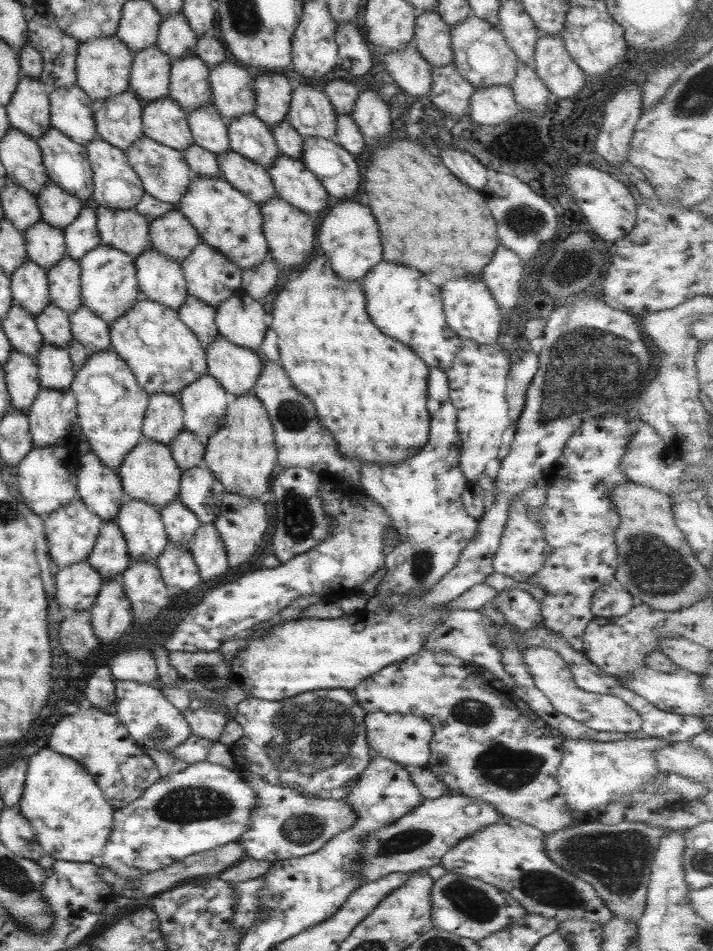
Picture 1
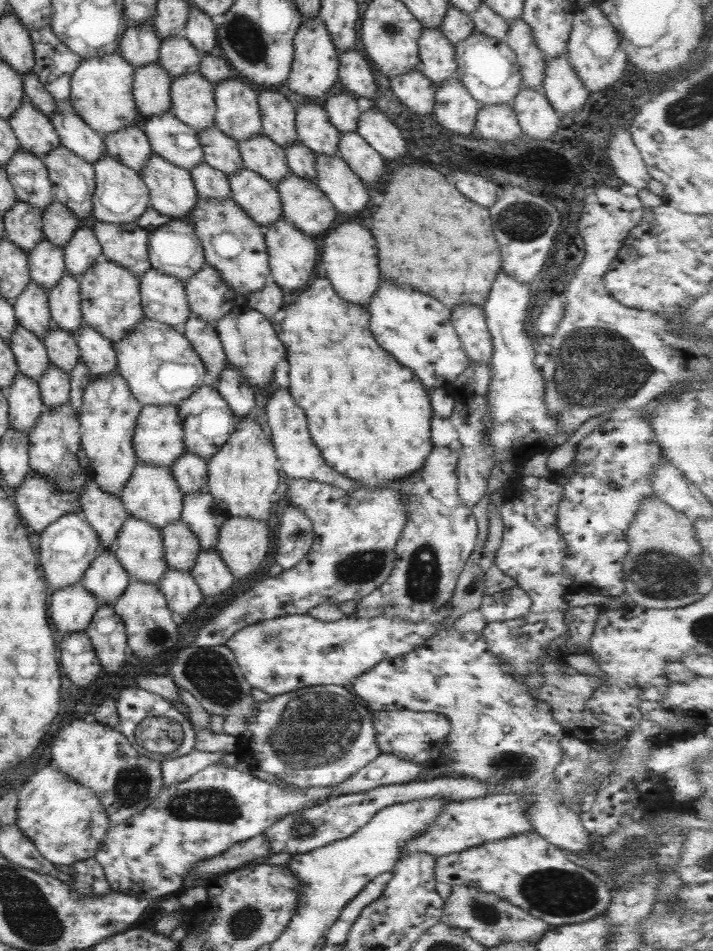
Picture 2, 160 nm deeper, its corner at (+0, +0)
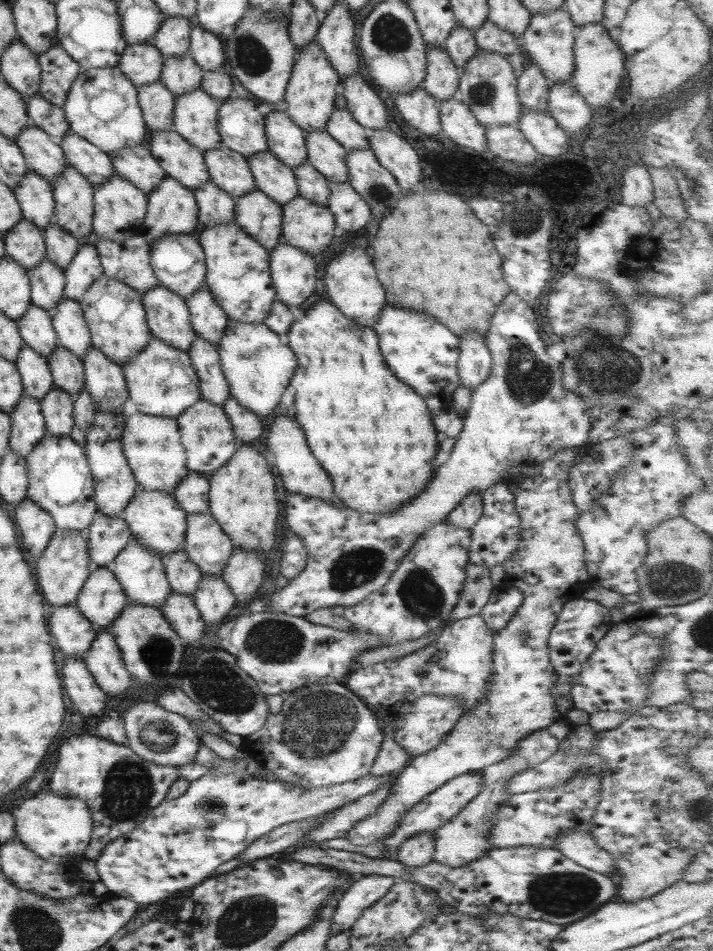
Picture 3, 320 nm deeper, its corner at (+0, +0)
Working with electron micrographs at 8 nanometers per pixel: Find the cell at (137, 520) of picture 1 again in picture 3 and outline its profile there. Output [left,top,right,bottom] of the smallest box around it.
[110,538,170,609]

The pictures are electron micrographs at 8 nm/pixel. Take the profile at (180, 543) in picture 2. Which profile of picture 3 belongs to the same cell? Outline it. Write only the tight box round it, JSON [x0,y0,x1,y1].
[161,548,202,596]

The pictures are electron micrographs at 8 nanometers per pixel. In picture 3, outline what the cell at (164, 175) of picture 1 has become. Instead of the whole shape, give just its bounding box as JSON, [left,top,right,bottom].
[142,174,198,246]

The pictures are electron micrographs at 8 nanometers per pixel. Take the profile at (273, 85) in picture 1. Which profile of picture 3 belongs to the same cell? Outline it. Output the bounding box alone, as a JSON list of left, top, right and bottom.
[264,111,306,171]

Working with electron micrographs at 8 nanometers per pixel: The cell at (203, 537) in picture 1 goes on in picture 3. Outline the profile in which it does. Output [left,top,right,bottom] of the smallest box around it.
[192,574,235,626]

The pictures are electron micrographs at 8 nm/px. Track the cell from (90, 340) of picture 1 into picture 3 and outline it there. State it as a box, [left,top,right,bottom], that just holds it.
[81,346,127,413]

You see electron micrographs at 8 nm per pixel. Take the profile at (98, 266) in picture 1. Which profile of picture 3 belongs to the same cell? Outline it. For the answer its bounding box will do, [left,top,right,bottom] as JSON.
[77,273,152,366]

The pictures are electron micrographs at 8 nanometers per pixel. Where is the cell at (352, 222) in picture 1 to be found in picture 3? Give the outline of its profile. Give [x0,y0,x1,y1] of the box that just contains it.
[323,248,386,326]

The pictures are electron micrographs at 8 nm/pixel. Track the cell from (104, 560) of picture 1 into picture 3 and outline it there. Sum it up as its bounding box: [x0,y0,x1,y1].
[74,566,127,630]

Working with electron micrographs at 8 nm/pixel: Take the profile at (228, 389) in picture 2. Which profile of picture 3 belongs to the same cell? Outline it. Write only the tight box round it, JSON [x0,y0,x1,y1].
[222,396,261,444]

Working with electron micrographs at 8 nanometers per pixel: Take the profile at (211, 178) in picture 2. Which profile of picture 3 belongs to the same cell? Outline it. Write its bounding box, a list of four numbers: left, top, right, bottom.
[193,181,234,226]

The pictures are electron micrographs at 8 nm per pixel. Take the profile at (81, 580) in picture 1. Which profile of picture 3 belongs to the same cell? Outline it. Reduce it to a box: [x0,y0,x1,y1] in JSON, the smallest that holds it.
[49,604,96,658]

